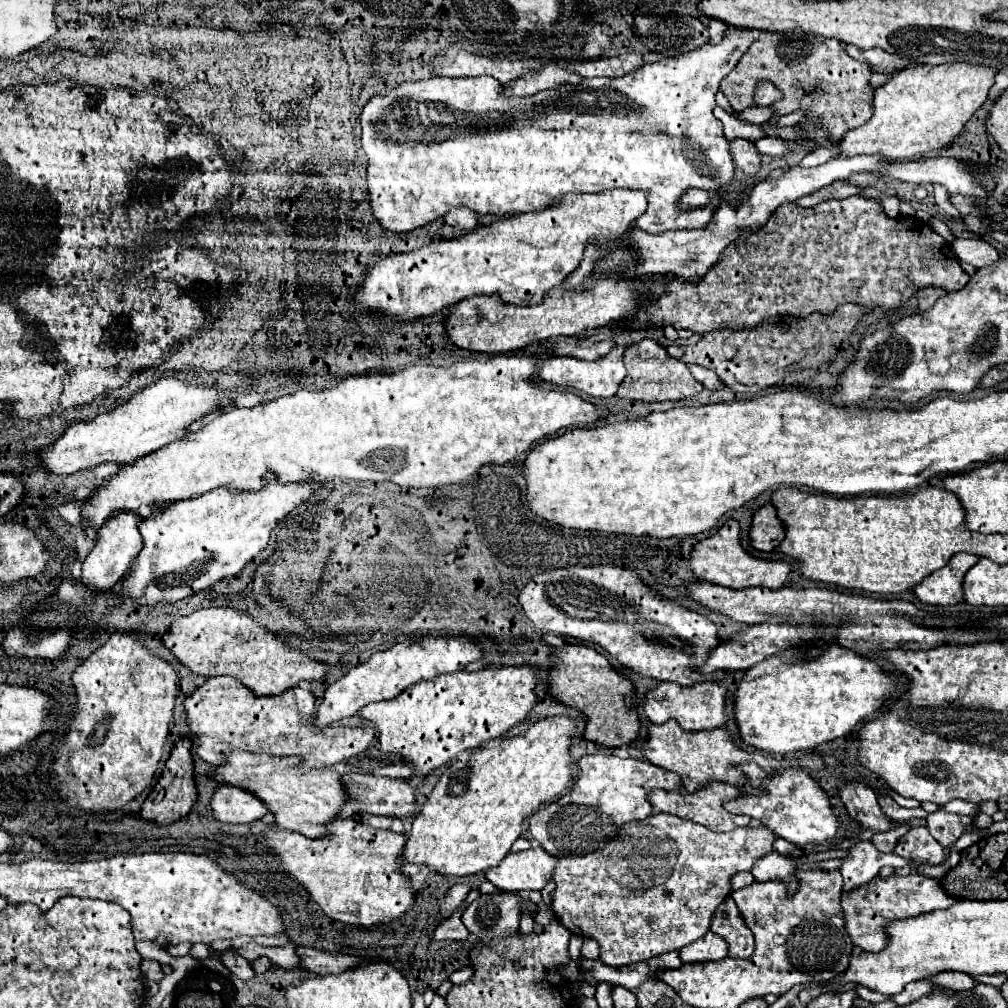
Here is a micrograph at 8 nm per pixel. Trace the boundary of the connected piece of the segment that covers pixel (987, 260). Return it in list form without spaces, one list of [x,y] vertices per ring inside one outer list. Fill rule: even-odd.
[[[958,238],[952,244],[956,256],[960,262],[972,264],[976,268],[984,268],[984,266],[994,266],[1000,262],[998,252],[984,240],[980,238]]]

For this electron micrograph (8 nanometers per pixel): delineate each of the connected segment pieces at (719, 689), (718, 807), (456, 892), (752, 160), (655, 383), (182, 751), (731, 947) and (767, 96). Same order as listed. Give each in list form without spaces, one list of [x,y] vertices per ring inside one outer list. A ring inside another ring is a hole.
[[[662,682],[658,688],[646,694],[644,712],[648,720],[654,724],[664,724],[668,718],[678,720],[680,728],[694,732],[694,730],[712,730],[720,728],[728,722],[726,716],[726,688],[722,684],[694,684],[694,686],[678,686],[672,682]]]
[[[708,784],[706,788],[702,790],[696,790],[694,794],[684,794],[684,792],[654,792],[650,796],[652,800],[652,808],[654,810],[660,810],[660,812],[668,812],[668,814],[676,814],[680,818],[686,818],[686,820],[692,820],[692,822],[698,822],[714,832],[730,832],[732,828],[738,828],[738,826],[748,826],[752,818],[748,816],[736,816],[736,814],[730,814],[724,810],[724,802],[726,800],[734,800],[738,796],[744,796],[742,790],[738,790],[736,786],[730,786],[730,784]]]
[[[456,884],[456,886],[452,886],[450,888],[450,892],[446,894],[446,898],[442,900],[442,904],[440,904],[440,912],[442,912],[442,918],[446,918],[446,916],[450,916],[452,912],[454,912],[454,908],[456,906],[460,906],[462,902],[464,902],[464,898],[466,898],[466,894],[470,892],[470,886],[466,886],[466,884]]]
[[[736,138],[730,142],[730,154],[732,154],[736,166],[746,176],[756,176],[756,172],[760,170],[760,154],[758,154],[754,142]]]
[[[644,338],[624,352],[624,366],[628,370],[624,382],[618,388],[620,398],[628,400],[644,400],[644,402],[664,402],[664,400],[682,400],[698,394],[704,386],[692,378],[688,366],[676,358],[672,358],[664,346],[658,342]]]
[[[180,738],[172,746],[170,758],[166,762],[166,768],[164,768],[162,776],[158,778],[158,784],[154,786],[154,790],[150,792],[150,796],[142,804],[140,814],[146,820],[154,820],[154,822],[166,824],[166,822],[174,822],[174,820],[184,818],[192,810],[192,806],[194,806],[194,802],[198,798],[198,790],[196,790],[196,782],[194,782],[194,760],[192,760],[192,752],[190,750],[192,750],[192,740],[190,738]],[[160,790],[164,790],[164,800],[162,802],[154,802],[154,798],[158,796]]]
[[[730,896],[720,904],[716,916],[712,916],[710,930],[728,942],[728,956],[748,958],[754,952],[754,936]]]
[[[762,82],[762,86],[756,92],[756,104],[758,106],[770,106],[776,100],[780,100],[780,90],[776,90],[770,82]]]

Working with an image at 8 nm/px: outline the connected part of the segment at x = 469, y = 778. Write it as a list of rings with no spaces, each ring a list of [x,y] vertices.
[[[548,716],[534,722],[524,734],[500,736],[496,740],[490,740],[486,742],[486,746],[472,750],[466,762],[456,760],[446,766],[444,774],[428,796],[428,802],[412,822],[412,830],[404,846],[404,858],[408,862],[434,866],[436,872],[446,876],[468,876],[498,866],[500,860],[508,854],[510,846],[520,838],[524,818],[528,818],[540,806],[552,802],[552,798],[564,794],[572,786],[576,778],[576,768],[570,768],[570,742],[574,732],[576,718]]]

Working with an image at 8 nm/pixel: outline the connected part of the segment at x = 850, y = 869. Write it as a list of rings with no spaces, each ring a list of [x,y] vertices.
[[[868,840],[858,842],[856,846],[852,846],[852,850],[846,856],[844,866],[840,870],[840,874],[844,876],[844,888],[842,890],[850,892],[854,888],[868,884],[872,878],[878,876],[878,870],[882,866],[892,866],[892,868],[910,866],[912,870],[918,870],[918,868],[928,866],[928,862],[914,862],[914,860],[908,860],[908,858],[900,858],[892,852],[888,852],[888,854],[878,852]]]

